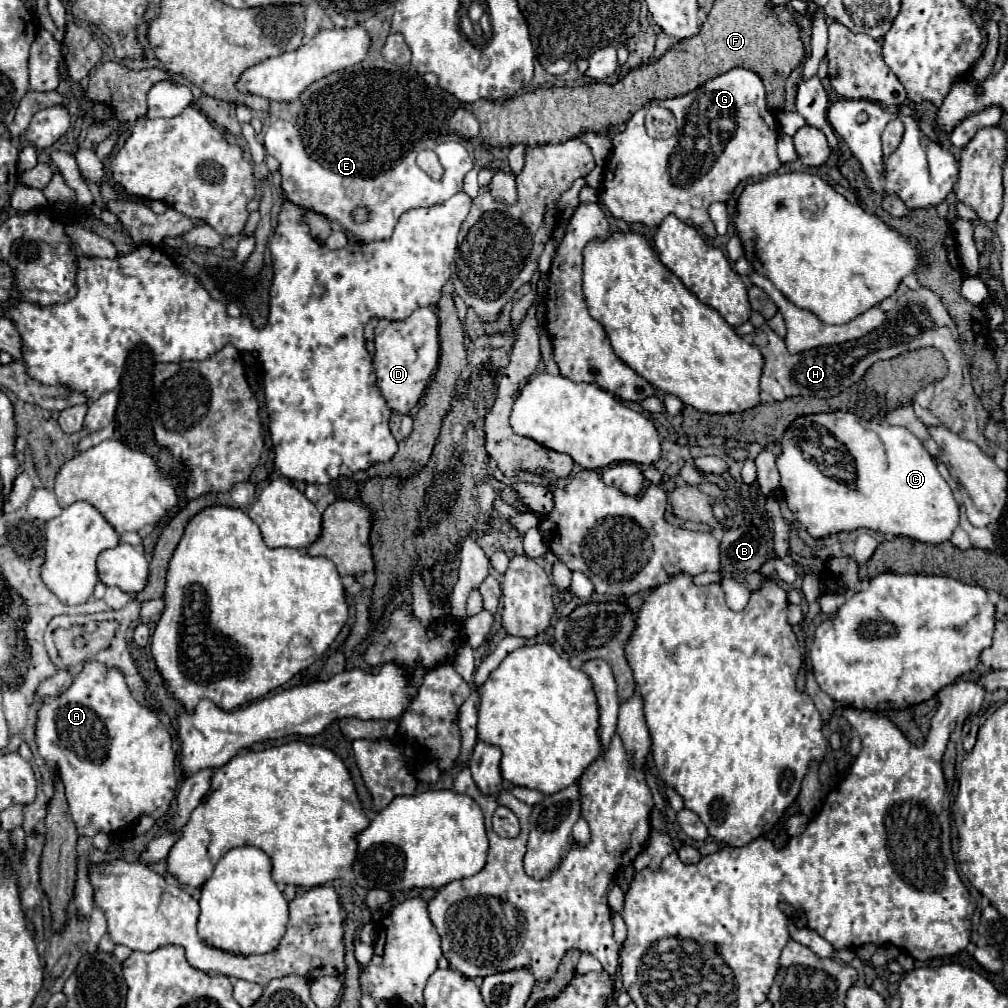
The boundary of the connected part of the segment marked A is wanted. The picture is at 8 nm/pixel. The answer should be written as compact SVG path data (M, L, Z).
M88 662L64 694L48 698L38 712L36 742L40 756L50 768L58 770L64 782L68 812L78 834L96 836L98 832L120 832L142 814L162 820L174 802L178 778L172 736L154 712L132 698L124 676L116 668L108 668L100 662Z

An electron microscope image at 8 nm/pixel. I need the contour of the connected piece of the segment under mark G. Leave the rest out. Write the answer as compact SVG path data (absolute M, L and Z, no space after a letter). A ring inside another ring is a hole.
M732 68L708 80L704 86L690 94L650 102L668 108L676 116L678 132L668 140L654 140L644 130L646 108L640 108L628 122L624 132L612 138L612 154L604 166L604 180L600 200L612 212L612 216L626 220L628 224L644 224L658 228L668 214L676 214L682 222L700 228L706 236L716 236L708 208L712 202L726 202L734 188L750 176L766 176L776 172L782 162L778 160L778 124L776 116L766 106L766 92L762 78L748 68Z

